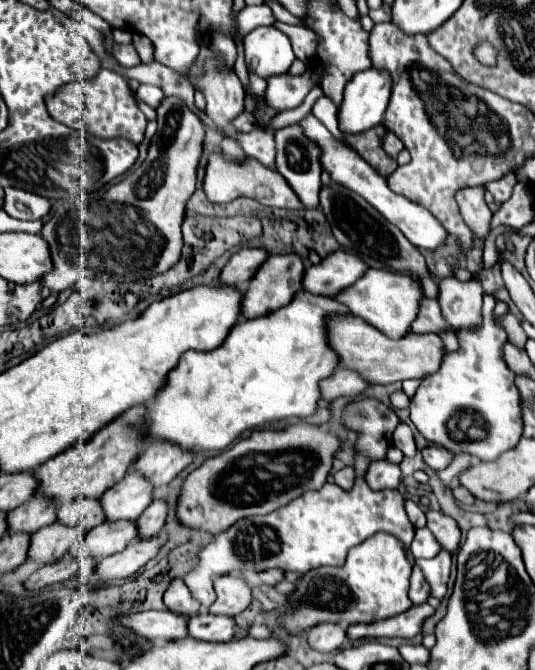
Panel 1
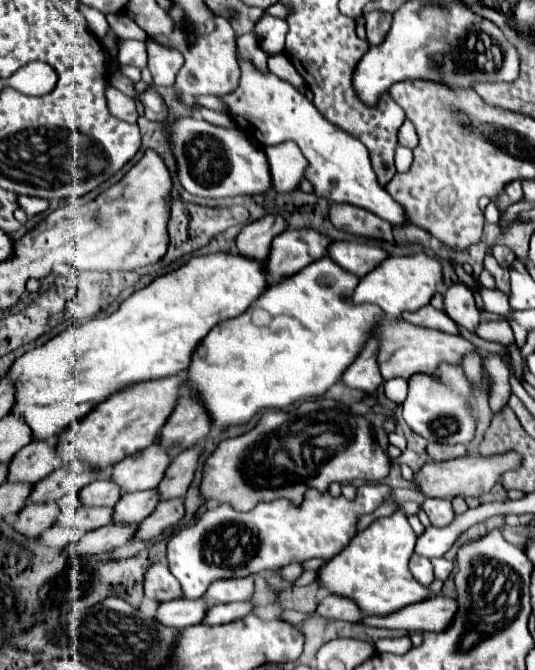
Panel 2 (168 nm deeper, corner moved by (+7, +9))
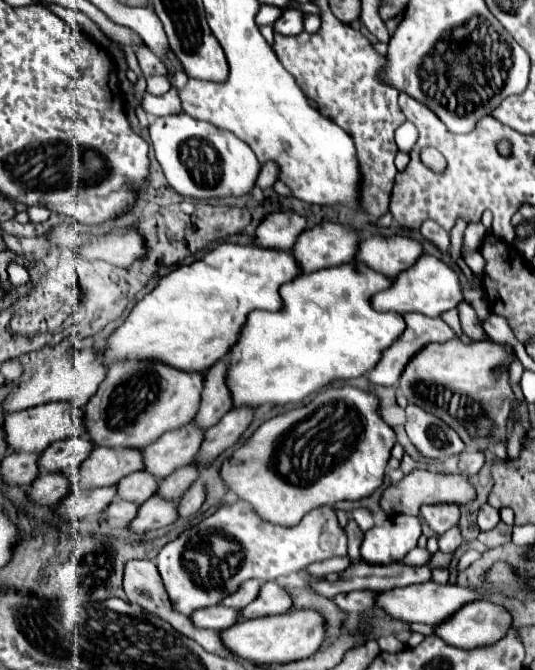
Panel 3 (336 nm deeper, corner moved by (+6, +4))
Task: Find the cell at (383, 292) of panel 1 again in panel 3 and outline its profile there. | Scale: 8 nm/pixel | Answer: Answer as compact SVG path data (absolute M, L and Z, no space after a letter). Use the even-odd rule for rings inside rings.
M422 255L414 267L408 271L402 271L398 279L394 279L394 285L386 291L380 291L378 295L372 297L372 307L376 311L394 311L394 313L422 313L428 317L440 317L444 311L458 307L464 301L462 297L462 287L458 273L450 269L444 261L432 257L432 255Z

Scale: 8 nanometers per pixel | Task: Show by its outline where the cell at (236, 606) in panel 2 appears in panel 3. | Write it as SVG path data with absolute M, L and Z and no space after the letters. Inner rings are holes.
M268 581L262 585L260 595L240 613L244 615L244 619L254 619L266 615L280 615L290 609L292 609L292 595L286 589L282 589L276 581Z

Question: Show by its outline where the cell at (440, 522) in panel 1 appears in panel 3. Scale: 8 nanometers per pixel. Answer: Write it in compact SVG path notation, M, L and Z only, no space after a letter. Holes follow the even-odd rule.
M438 503L438 505L424 505L420 509L420 517L430 525L432 531L438 535L444 535L448 529L458 525L460 519L460 509L458 505L448 505L448 503Z

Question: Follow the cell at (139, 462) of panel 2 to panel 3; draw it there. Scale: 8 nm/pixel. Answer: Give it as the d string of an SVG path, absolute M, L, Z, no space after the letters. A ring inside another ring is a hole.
M194 423L166 431L156 443L144 449L144 469L158 477L174 473L178 467L184 467L186 463L196 459L202 439L204 431Z

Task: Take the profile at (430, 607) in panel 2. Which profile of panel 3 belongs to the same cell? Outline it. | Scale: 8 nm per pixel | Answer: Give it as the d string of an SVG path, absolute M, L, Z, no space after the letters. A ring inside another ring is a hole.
M476 601L464 605L442 627L436 627L436 635L446 643L462 649L474 649L494 645L500 641L512 625L512 613L490 601Z

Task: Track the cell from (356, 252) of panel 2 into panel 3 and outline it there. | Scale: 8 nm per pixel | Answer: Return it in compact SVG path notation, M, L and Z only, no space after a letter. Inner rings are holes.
M374 235L360 243L356 259L364 261L376 271L382 271L384 275L398 277L404 269L410 269L422 253L422 243L412 237Z

